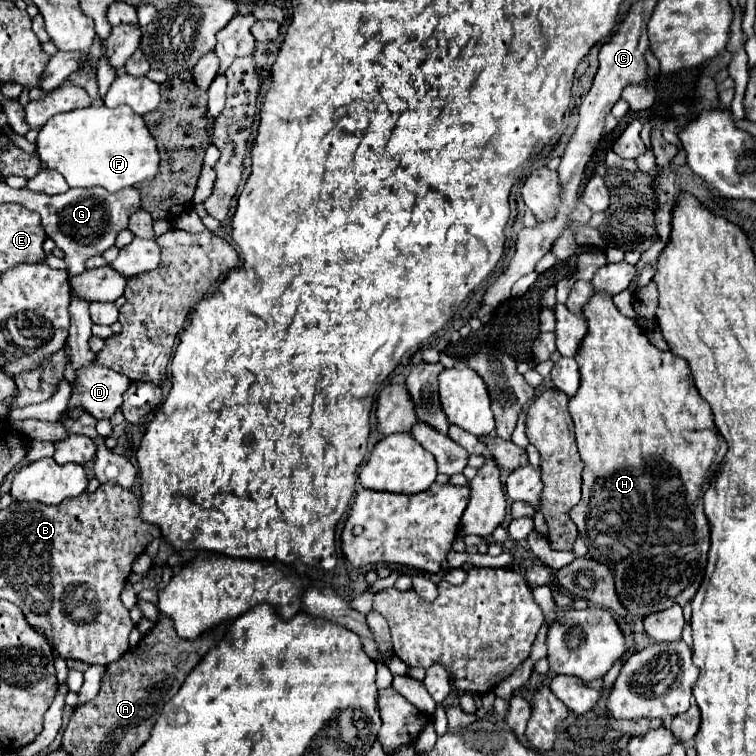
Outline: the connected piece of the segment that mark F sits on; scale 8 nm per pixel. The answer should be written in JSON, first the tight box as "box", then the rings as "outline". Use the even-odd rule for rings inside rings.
{"box":[36,105,160,193],"outline":[[[90,105],[64,115],[54,115],[40,129],[36,149],[42,165],[62,173],[70,187],[104,187],[110,193],[154,179],[160,167],[160,153],[154,137],[144,119],[128,105],[116,109]]]}

